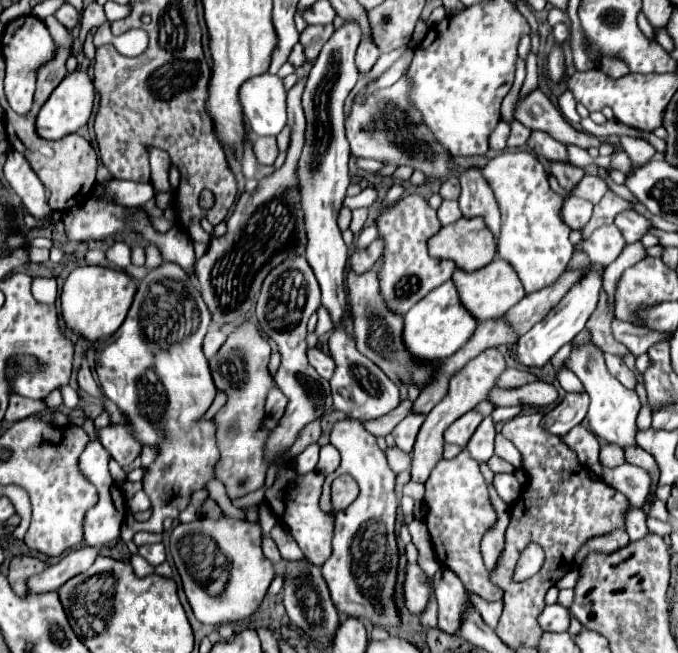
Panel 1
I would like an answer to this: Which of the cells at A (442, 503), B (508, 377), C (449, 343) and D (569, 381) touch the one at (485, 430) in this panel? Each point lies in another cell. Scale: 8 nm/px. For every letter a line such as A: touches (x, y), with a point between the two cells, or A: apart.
A: touches (471, 455)
B: apart
C: apart
D: apart

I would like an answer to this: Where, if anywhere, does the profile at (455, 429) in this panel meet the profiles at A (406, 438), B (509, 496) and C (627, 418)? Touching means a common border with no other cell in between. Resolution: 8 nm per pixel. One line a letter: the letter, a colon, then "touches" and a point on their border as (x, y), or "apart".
A: apart
B: apart
C: apart

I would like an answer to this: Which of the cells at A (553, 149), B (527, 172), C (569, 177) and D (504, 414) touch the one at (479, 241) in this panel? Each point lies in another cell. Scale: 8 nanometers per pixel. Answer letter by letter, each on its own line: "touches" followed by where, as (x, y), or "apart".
A: apart
B: touches (496, 247)
C: apart
D: apart

